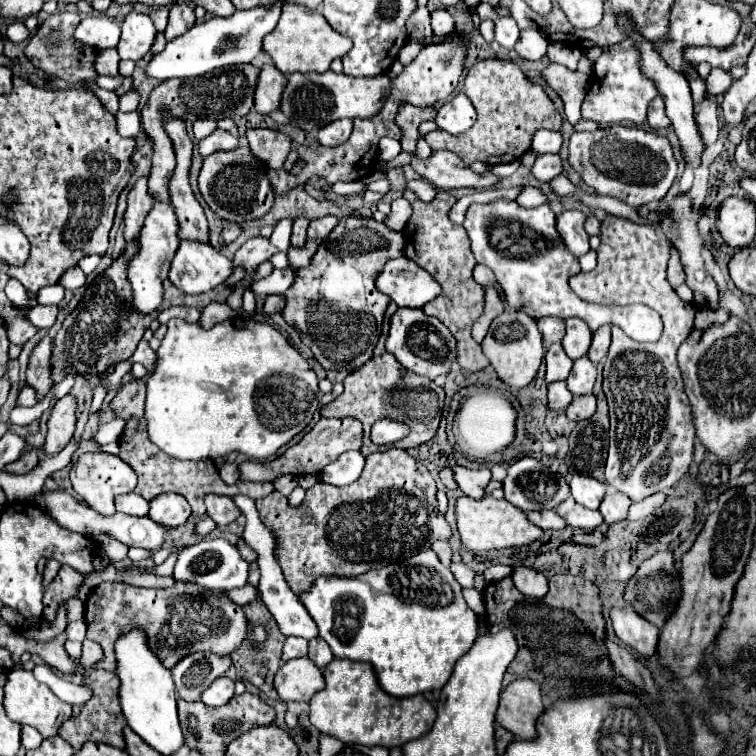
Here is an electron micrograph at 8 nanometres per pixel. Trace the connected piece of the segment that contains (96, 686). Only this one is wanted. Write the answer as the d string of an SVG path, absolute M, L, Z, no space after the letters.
M86 639L86 641L82 643L82 657L80 657L80 661L82 661L82 667L84 667L86 685L92 687L94 695L92 695L92 699L84 705L84 709L80 711L80 715L76 715L76 717L72 717L70 721L66 721L66 723L60 727L60 731L58 731L58 735L60 735L62 739L66 739L76 751L82 749L82 745L84 745L86 741L100 741L100 743L106 743L106 745L112 745L112 747L118 747L118 749L124 749L124 745L126 745L126 743L124 743L124 735L122 735L122 731L124 731L124 727L126 727L126 719L124 719L124 713L122 713L122 709L120 709L120 695L118 695L120 679L118 679L118 675L112 673L112 671L102 671L102 669L94 671L92 665L94 665L98 659L102 659L102 649L100 649L100 645L94 643L94 641L90 641L90 639Z

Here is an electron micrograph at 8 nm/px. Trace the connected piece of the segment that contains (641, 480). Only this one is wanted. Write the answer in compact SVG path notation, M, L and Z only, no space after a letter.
M606 215L600 225L600 241L602 243L596 251L596 269L590 273L578 273L570 279L574 293L580 299L598 305L644 303L658 311L664 323L664 333L658 343L638 343L618 327L612 327L610 345L610 327L600 327L594 331L588 351L588 359L592 363L600 363L608 353L602 383L610 405L606 483L628 495L632 501L642 501L678 483L692 463L696 429L692 423L692 407L684 393L682 375L676 363L676 353L694 329L696 309L690 303L684 303L666 281L670 243L658 235L656 227Z

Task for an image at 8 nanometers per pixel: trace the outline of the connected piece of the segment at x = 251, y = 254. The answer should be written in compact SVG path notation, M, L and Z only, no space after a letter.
M252 237L238 249L234 257L234 265L246 263L246 275L250 275L260 263L270 261L274 253L278 253L278 249L270 243L268 237Z

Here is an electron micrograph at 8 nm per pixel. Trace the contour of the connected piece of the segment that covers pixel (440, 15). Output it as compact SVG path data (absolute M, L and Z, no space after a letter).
M446 9L432 11L432 31L436 35L446 35L448 31L452 31L452 27L454 27L454 19Z

